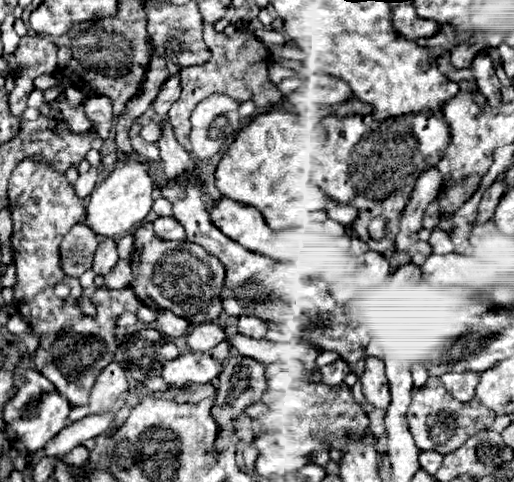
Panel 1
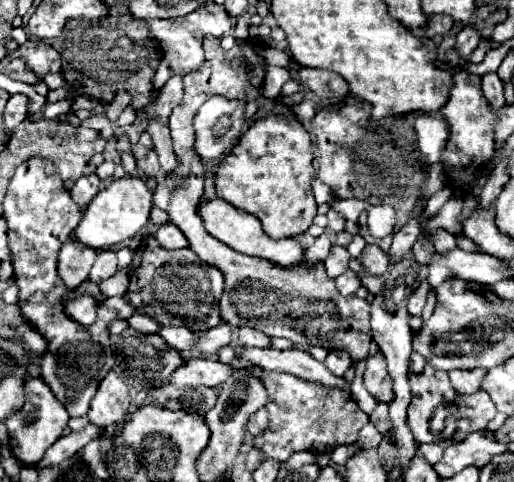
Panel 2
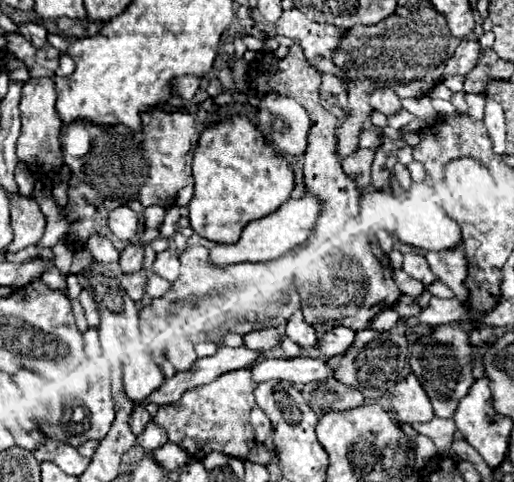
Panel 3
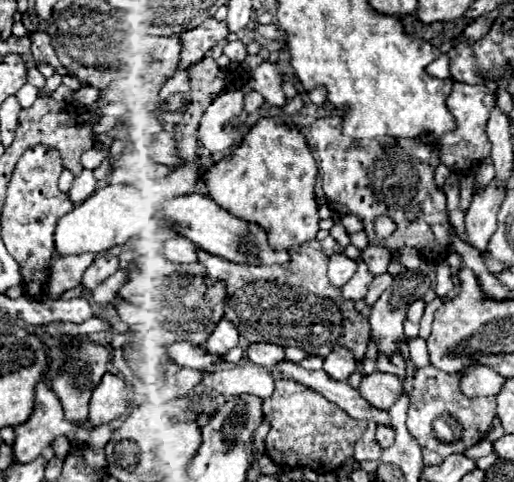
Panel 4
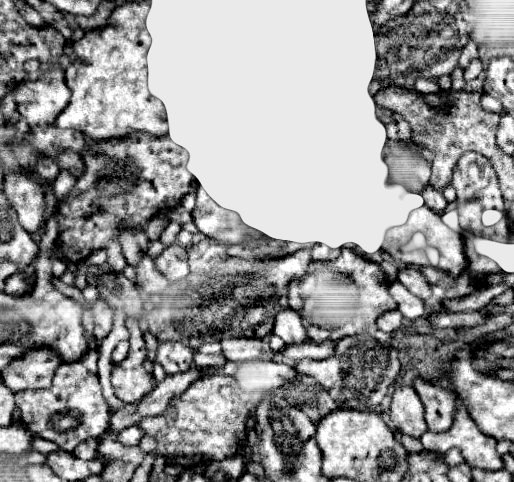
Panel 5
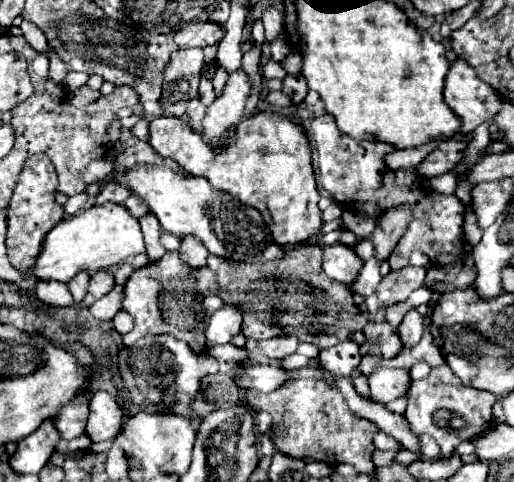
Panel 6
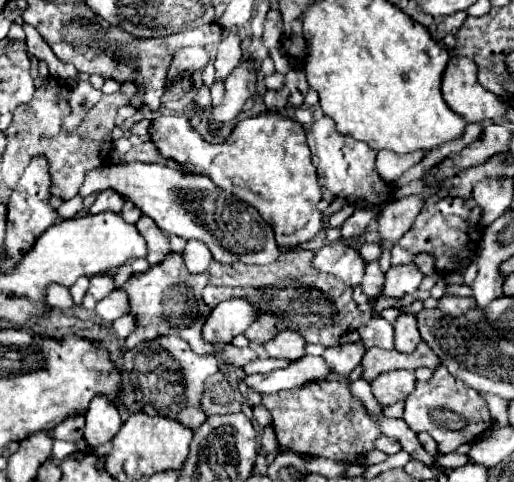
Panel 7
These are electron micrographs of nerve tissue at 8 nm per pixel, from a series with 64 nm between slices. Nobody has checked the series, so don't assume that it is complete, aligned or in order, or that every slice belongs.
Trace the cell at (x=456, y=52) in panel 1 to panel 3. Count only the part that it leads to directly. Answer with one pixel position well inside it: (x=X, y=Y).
(x=36, y=34)

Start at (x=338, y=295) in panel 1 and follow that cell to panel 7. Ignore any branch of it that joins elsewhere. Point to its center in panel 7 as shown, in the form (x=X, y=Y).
(x=371, y=284)

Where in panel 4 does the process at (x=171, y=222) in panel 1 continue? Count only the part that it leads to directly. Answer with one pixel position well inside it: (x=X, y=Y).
(x=181, y=251)

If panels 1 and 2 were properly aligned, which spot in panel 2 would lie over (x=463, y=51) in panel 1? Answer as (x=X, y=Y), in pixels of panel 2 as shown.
(x=463, y=44)

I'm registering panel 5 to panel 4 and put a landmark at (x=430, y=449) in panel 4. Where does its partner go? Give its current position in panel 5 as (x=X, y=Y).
(x=84, y=442)

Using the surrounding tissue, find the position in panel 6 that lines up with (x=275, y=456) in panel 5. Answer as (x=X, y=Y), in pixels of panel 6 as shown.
(x=238, y=456)

